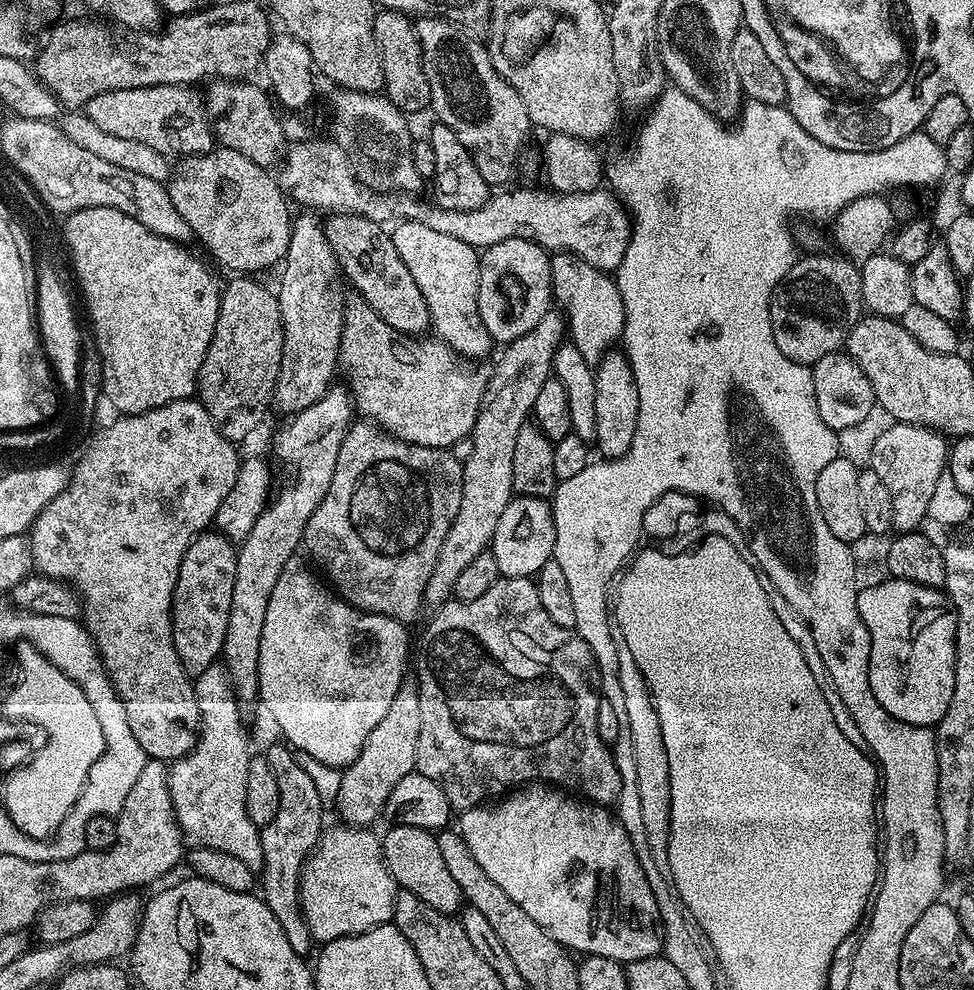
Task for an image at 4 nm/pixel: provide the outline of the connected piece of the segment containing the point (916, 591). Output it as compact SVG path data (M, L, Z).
M884 578L881 584L872 584L869 588L861 587L856 593L856 601L858 602L858 614L870 634L872 643L868 677L870 678L870 690L874 694L874 698L878 698L878 706L882 706L882 710L886 710L886 714L890 714L910 726L932 728L939 724L940 719L946 714L946 709L950 707L950 698L954 698L954 678L956 677L956 610L952 606L948 593L938 588L918 586L916 582Z

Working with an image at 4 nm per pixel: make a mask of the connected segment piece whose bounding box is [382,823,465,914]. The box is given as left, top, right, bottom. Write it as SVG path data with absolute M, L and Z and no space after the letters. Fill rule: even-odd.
M393 823L391 827L388 833L383 833L382 847L384 861L394 878L397 889L418 894L418 898L422 898L426 906L434 906L434 910L439 912L459 913L465 898L458 882L454 882L454 877L446 867L441 852L438 851L436 836L429 829L418 826Z

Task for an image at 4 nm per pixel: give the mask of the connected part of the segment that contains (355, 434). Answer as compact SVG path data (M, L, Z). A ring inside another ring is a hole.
M364 418L357 419L348 429L348 436L342 442L342 450L338 450L338 466L334 478L330 482L330 490L326 494L326 498L322 498L318 510L314 510L314 514L306 526L302 541L303 547L305 549L308 547L309 554L324 567L323 575L330 581L331 587L335 589L340 599L347 600L353 608L358 608L362 612L382 614L399 620L405 626L412 626L412 623L420 616L420 608L425 607L426 582L430 582L430 574L434 574L438 554L442 550L442 542L446 542L446 534L462 506L463 477L463 463L451 450L408 444L404 440L399 440L397 436L388 435L378 424L373 424Z

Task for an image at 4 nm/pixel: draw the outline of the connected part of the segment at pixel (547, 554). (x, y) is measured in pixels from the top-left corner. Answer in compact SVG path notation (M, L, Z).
M513 495L506 510L502 510L502 518L498 518L498 530L494 530L494 538L490 545L501 576L532 578L542 570L546 561L553 559L552 551L556 541L554 508L548 503L547 499Z

